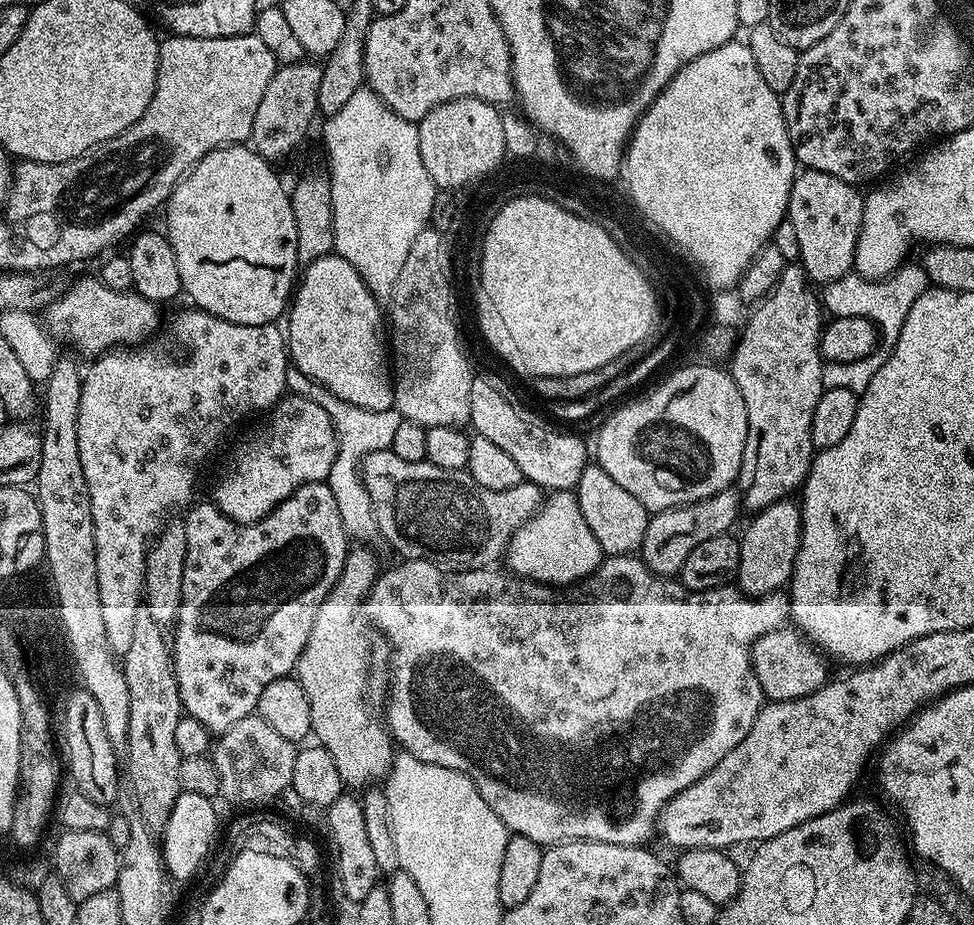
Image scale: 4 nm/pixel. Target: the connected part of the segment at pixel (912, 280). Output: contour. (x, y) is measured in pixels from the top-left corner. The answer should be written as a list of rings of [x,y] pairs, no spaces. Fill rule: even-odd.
[[[851,272],[834,282],[823,285],[820,297],[825,311],[831,317],[860,317],[876,324],[882,333],[885,343],[896,341],[910,309],[918,298],[930,286],[928,276],[897,276],[892,273],[887,277],[888,284],[883,280],[868,280]]]

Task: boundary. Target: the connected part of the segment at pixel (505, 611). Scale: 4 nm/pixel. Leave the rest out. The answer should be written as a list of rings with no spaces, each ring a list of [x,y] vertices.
[[[636,554],[609,556],[601,559],[600,565],[588,577],[567,586],[538,584],[534,580],[525,580],[504,570],[495,572],[497,569],[492,566],[471,570],[445,570],[439,564],[431,564],[429,560],[404,560],[399,563],[394,565],[389,572],[381,571],[377,575],[374,586],[369,590],[362,604],[362,612],[368,623],[383,639],[385,636],[389,646],[392,647],[392,685],[388,688],[388,696],[386,692],[386,703],[383,705],[382,715],[388,725],[388,731],[392,734],[393,741],[403,751],[414,754],[414,758],[418,758],[422,762],[430,762],[434,766],[446,766],[450,770],[458,770],[469,776],[474,782],[474,786],[478,786],[478,794],[482,794],[482,798],[486,798],[486,806],[490,806],[490,810],[494,810],[494,814],[498,814],[498,818],[502,818],[509,833],[530,838],[530,842],[541,846],[565,844],[567,840],[589,840],[590,842],[606,842],[622,846],[630,846],[631,844],[640,846],[648,842],[644,840],[654,836],[654,829],[657,827],[663,808],[675,796],[682,794],[682,790],[694,786],[694,782],[698,782],[698,778],[702,778],[707,772],[714,770],[714,766],[718,766],[718,762],[722,762],[722,758],[726,758],[726,754],[730,754],[730,750],[734,750],[734,746],[738,746],[738,742],[742,742],[746,738],[746,734],[750,734],[750,726],[754,726],[754,718],[758,718],[760,709],[766,700],[764,692],[760,689],[758,678],[752,669],[752,647],[754,642],[758,642],[758,638],[762,638],[762,634],[770,634],[770,630],[785,627],[790,620],[790,600],[783,591],[772,592],[769,596],[759,598],[745,596],[736,586],[695,592],[685,588],[679,579],[655,576]]]

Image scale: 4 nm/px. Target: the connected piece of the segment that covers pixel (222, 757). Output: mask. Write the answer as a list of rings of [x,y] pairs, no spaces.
[[[253,714],[241,718],[239,722],[234,722],[234,726],[230,726],[230,730],[219,733],[210,752],[214,766],[218,770],[220,796],[228,799],[232,804],[252,804],[255,800],[275,801],[280,793],[291,785],[297,751],[297,745],[293,741],[282,738],[282,734],[278,734],[272,727],[266,726],[266,722],[262,722],[260,716]]]

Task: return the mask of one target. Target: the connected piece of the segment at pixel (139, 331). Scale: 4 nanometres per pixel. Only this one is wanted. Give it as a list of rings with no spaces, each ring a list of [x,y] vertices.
[[[95,275],[84,276],[81,280],[76,280],[68,289],[61,291],[58,298],[53,299],[47,308],[43,309],[42,320],[46,325],[49,333],[61,345],[69,344],[73,353],[79,354],[81,357],[95,358],[102,356],[106,352],[119,349],[121,346],[140,346],[145,343],[144,340],[156,327],[160,324],[160,312],[157,301],[147,300],[145,296],[138,295],[134,290],[119,292],[118,290],[110,290],[110,286],[106,286]]]

